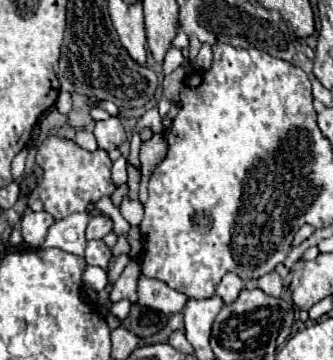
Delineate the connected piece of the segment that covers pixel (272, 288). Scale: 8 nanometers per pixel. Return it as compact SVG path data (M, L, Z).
M271 271L267 275L263 275L259 279L259 289L263 289L267 295L273 295L273 297L279 297L281 291L283 291L283 283L281 283L281 277L277 271Z

